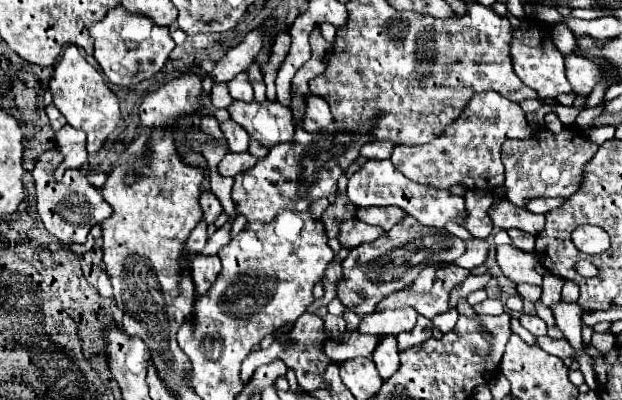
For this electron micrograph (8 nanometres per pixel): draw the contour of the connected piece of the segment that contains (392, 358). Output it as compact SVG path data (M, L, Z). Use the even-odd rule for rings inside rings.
M381 335L375 351L373 351L373 361L377 365L377 371L381 373L383 379L391 377L397 367L399 367L399 347L397 347L397 337L395 335Z

